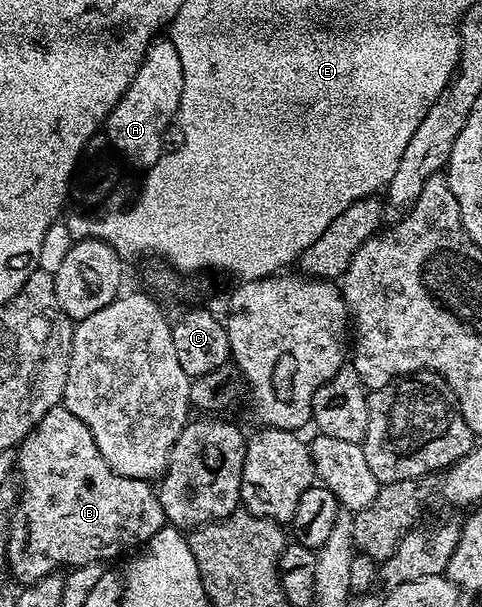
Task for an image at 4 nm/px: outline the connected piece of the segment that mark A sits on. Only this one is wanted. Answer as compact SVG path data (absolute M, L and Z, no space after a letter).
M153 40L144 48L144 55L136 75L118 104L108 114L106 131L108 142L129 162L137 166L140 172L146 172L162 157L165 149L160 133L175 119L180 110L184 77L182 60L176 51L176 45L170 40Z

